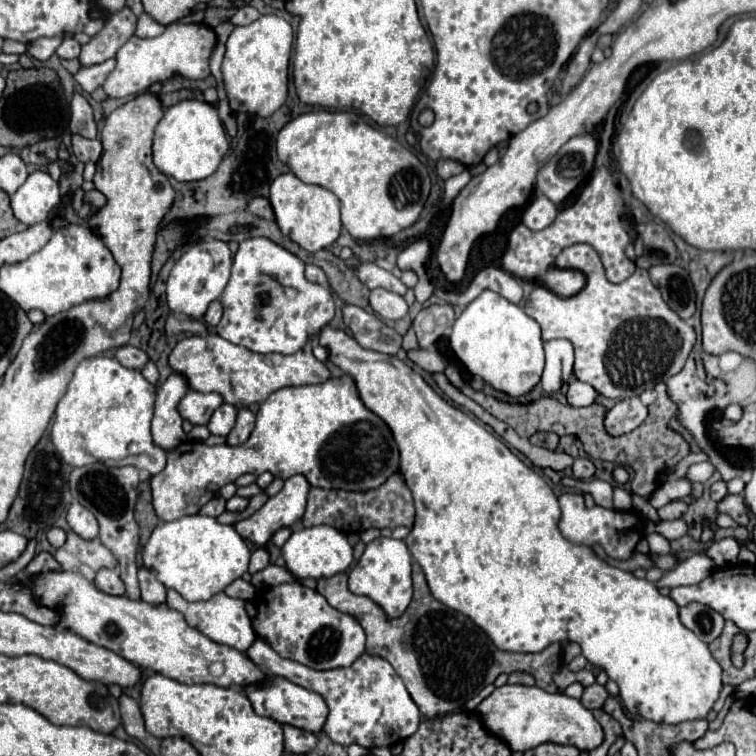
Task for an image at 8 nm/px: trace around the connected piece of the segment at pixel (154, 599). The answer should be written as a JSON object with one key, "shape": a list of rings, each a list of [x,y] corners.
{"shape":[[[145,567],[139,569],[139,587],[141,587],[141,599],[147,603],[165,603],[165,585],[155,579],[151,571]]]}

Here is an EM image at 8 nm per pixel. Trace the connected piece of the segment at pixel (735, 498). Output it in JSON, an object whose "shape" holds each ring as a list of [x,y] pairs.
{"shape":[[[725,495],[725,497],[719,501],[719,507],[717,507],[717,509],[719,509],[719,513],[731,515],[739,525],[747,525],[747,521],[749,521],[743,495]]]}

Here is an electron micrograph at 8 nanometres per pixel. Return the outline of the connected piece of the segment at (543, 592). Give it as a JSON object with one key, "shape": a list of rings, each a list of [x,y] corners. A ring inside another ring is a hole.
{"shape":[[[325,327],[319,335],[319,343],[323,347],[329,349],[329,361],[335,363],[337,367],[341,367],[345,373],[349,373],[359,389],[361,401],[365,403],[367,409],[371,409],[375,415],[379,415],[389,429],[393,431],[395,443],[399,447],[401,453],[401,477],[407,483],[407,487],[413,493],[413,501],[415,501],[415,523],[411,533],[405,537],[405,543],[413,555],[413,559],[423,567],[423,573],[427,577],[429,589],[433,593],[435,599],[439,599],[443,605],[447,605],[449,609],[455,609],[463,615],[467,615],[477,627],[481,627],[489,639],[495,643],[495,647],[499,647],[501,651],[511,651],[511,653],[539,653],[543,651],[547,645],[555,643],[555,641],[573,641],[579,643],[583,657],[591,663],[597,665],[601,669],[605,669],[605,673],[609,675],[609,679],[613,679],[619,685],[619,695],[621,701],[625,705],[625,709],[629,713],[641,715],[645,719],[657,721],[657,723],[683,723],[683,721],[691,721],[691,719],[703,719],[707,717],[707,713],[711,711],[713,703],[719,697],[719,691],[723,687],[721,683],[721,665],[713,659],[711,651],[707,649],[707,643],[703,643],[693,631],[689,631],[681,621],[679,621],[679,607],[671,597],[663,597],[655,583],[647,581],[647,579],[637,579],[633,573],[621,571],[617,567],[611,567],[609,563],[601,561],[591,547],[585,545],[575,545],[571,541],[567,541],[557,523],[561,519],[561,509],[557,503],[555,493],[551,491],[551,487],[545,483],[545,479],[535,473],[533,469],[529,469],[517,455],[511,453],[511,449],[501,443],[495,435],[491,435],[483,425],[479,425],[473,417],[469,417],[467,413],[463,413],[461,409],[449,405],[447,401],[443,401],[425,381],[419,373],[415,373],[405,361],[393,357],[393,355],[385,355],[385,353],[377,353],[377,351],[369,351],[363,349],[351,335],[339,331],[339,329],[331,329]]]}

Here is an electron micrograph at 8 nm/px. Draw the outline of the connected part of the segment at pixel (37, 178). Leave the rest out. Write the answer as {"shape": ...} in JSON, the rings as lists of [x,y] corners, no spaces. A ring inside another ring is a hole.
{"shape":[[[35,171],[15,191],[15,195],[11,195],[11,209],[21,223],[35,225],[47,219],[59,199],[61,193],[57,181],[53,181],[45,171]]]}

